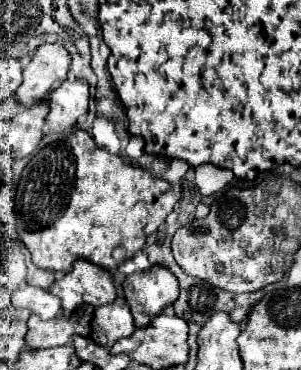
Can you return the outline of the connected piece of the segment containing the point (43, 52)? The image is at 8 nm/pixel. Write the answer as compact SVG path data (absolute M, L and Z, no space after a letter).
M44 43L36 49L30 63L24 67L24 81L18 87L18 101L32 107L44 101L56 87L66 81L70 53L62 43Z

